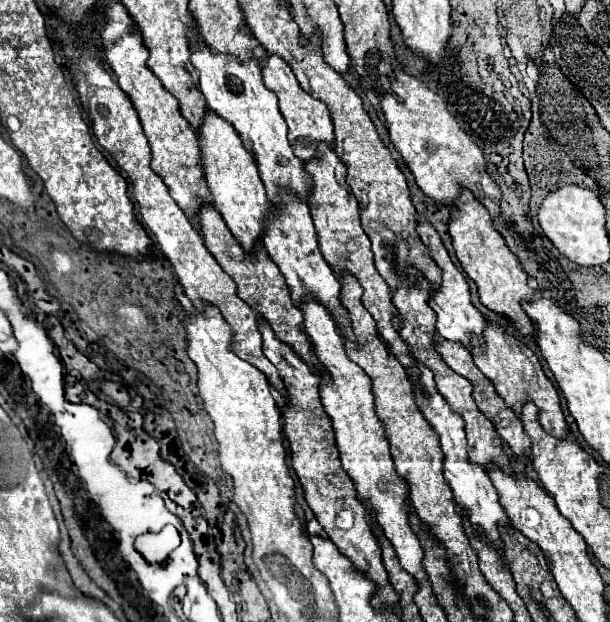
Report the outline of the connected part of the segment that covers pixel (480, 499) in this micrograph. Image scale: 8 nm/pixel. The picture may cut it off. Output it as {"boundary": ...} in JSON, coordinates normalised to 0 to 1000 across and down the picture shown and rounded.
{"boundary":[[[684,584],[684,590],[690,593],[690,603],[687,603],[684,619],[680,619],[680,645],[690,654],[697,674],[703,677],[703,683],[723,703],[723,722],[730,728],[730,741],[726,741],[726,751],[730,754],[726,757],[730,757],[730,770],[736,773],[739,786],[746,793],[746,805],[766,825],[769,841],[775,844],[775,850],[782,854],[782,860],[789,860],[789,870],[798,873],[798,876],[808,876],[825,892],[825,873],[821,873],[821,863],[818,863],[818,844],[825,844],[825,847],[838,844],[834,841],[834,831],[831,831],[828,818],[818,809],[815,789],[811,789],[805,770],[798,767],[798,757],[792,757],[785,748],[772,748],[769,744],[769,735],[766,735],[766,706],[762,706],[762,686],[759,686],[762,680],[759,680],[759,674],[716,632],[713,613],[710,613],[710,600],[697,587],[690,587],[690,584]]]}

